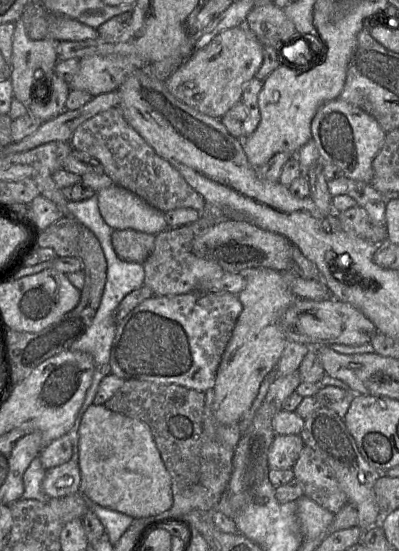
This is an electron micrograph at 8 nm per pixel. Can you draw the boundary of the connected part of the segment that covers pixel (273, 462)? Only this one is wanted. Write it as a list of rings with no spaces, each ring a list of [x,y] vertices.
[[[301,435],[275,436],[268,453],[270,469],[292,469],[304,447]]]

